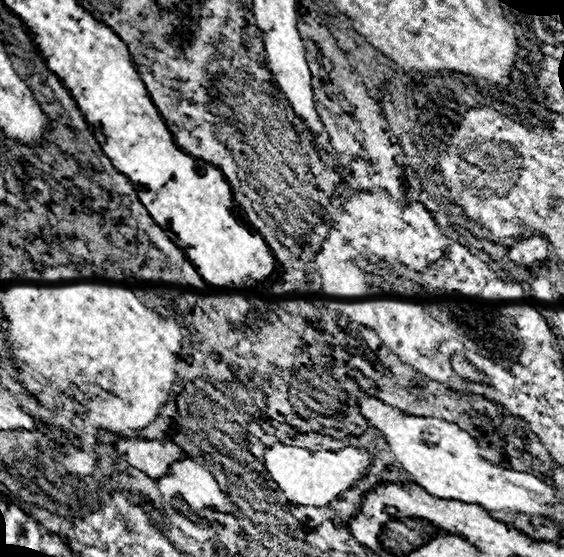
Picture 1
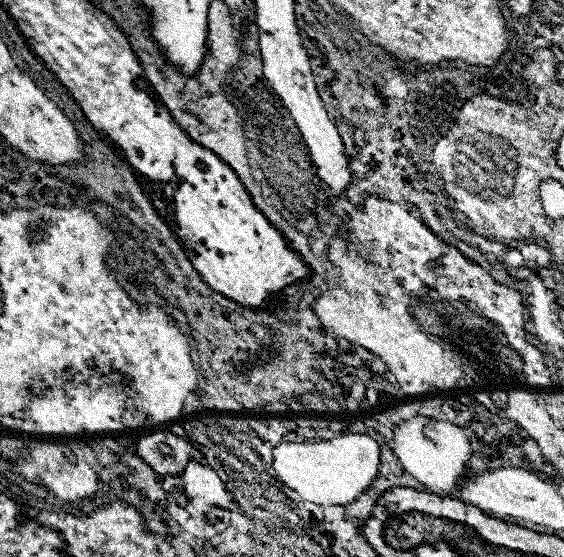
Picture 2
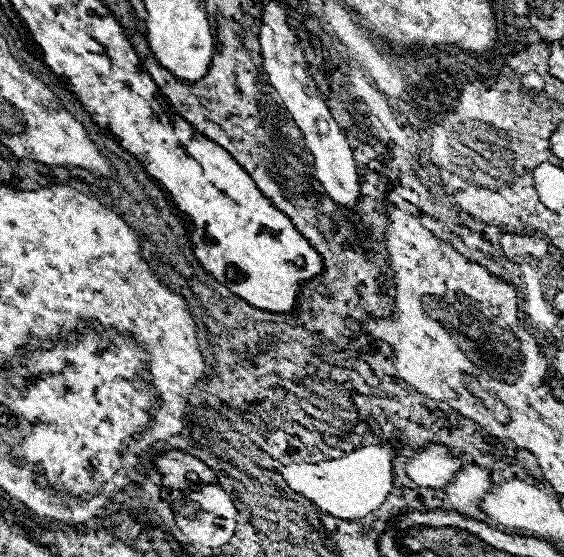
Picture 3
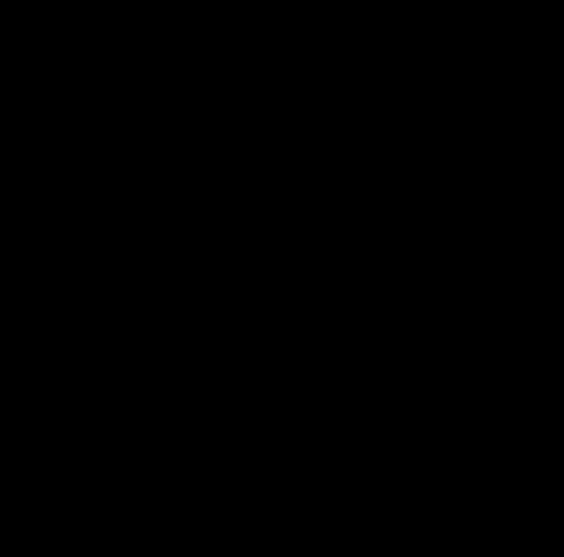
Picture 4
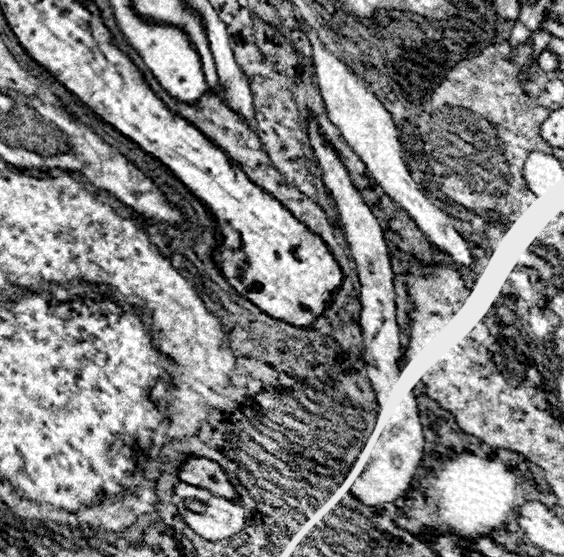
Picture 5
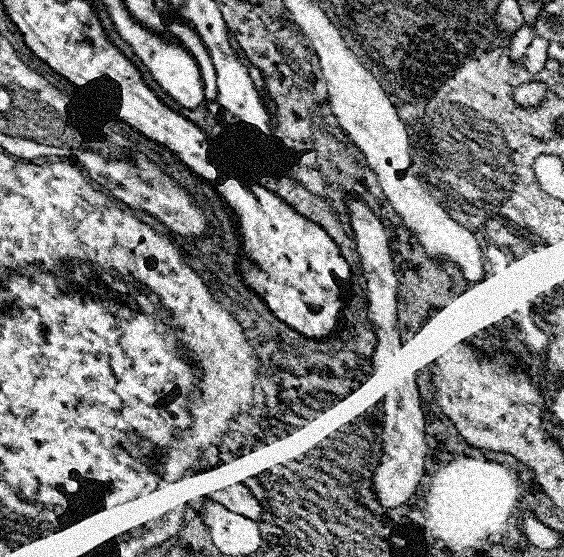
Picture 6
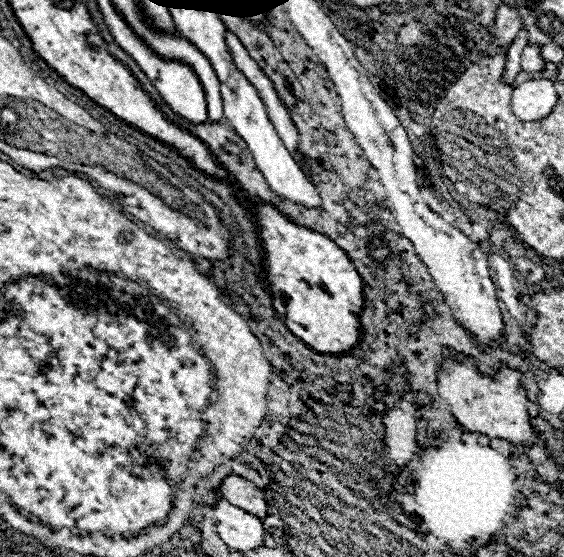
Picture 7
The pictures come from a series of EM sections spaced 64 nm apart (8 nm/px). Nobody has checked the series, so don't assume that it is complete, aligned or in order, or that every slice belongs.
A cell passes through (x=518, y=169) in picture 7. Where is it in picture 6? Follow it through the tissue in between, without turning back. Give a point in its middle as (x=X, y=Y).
(x=479, y=103)

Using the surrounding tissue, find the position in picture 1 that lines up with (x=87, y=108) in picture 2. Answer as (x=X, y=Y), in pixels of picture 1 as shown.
(x=86, y=117)

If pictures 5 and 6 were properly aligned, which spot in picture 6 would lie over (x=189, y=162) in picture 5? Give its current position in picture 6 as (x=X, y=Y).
(x=190, y=156)

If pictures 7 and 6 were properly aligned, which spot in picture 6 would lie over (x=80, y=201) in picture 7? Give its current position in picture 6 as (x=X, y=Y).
(x=70, y=182)

